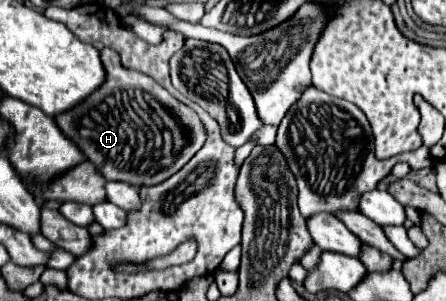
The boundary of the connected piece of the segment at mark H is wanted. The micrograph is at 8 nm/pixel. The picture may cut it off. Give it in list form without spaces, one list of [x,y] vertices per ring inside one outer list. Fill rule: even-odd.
[[[110,51],[100,57],[106,69],[106,81],[100,87],[100,93],[92,93],[86,101],[76,105],[76,109],[60,113],[56,123],[72,141],[76,141],[76,145],[80,145],[88,161],[92,161],[108,181],[124,181],[138,189],[164,183],[204,145],[206,127],[188,105],[174,99],[152,77],[122,67],[116,53]],[[152,101],[158,101],[164,111],[148,111],[152,109],[148,105]]]

